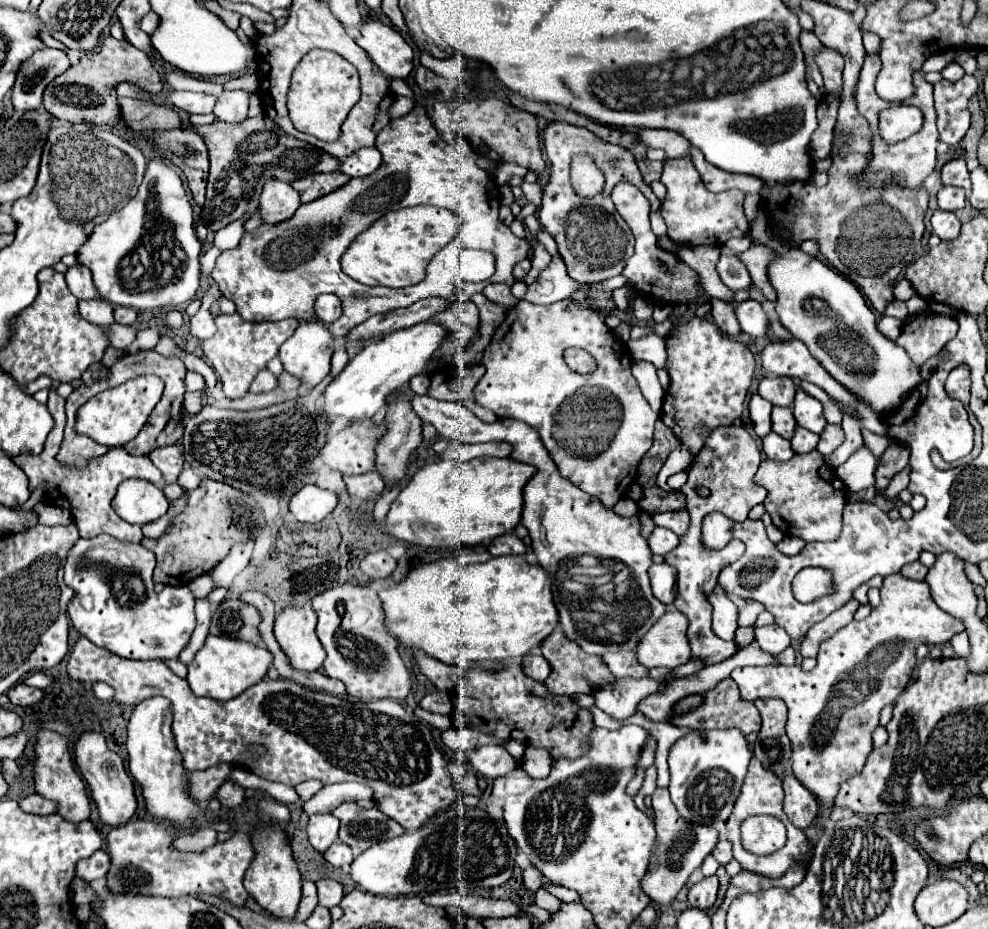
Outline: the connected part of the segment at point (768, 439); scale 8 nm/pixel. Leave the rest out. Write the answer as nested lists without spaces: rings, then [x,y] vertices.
[[[773,431],[769,435],[765,435],[761,441],[763,441],[763,451],[765,451],[765,455],[769,459],[787,461],[787,459],[791,459],[795,455],[793,449],[791,449],[791,443],[787,439],[783,439],[781,435],[773,433]]]

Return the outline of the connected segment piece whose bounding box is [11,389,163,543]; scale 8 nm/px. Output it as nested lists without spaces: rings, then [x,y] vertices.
[[[51,389],[47,407],[49,407],[51,413],[55,413],[55,427],[51,429],[43,451],[39,455],[23,453],[23,455],[17,455],[17,457],[11,457],[23,469],[23,473],[27,475],[29,489],[35,491],[37,487],[43,487],[45,497],[49,501],[53,501],[53,505],[67,509],[71,513],[71,517],[73,517],[73,521],[79,529],[79,535],[83,539],[91,539],[95,535],[107,533],[107,535],[111,535],[119,541],[139,543],[143,539],[141,527],[135,527],[135,525],[119,519],[119,515],[111,507],[111,501],[115,497],[117,487],[123,481],[127,481],[127,479],[145,479],[145,481],[151,481],[153,485],[161,487],[163,485],[163,473],[151,463],[149,457],[129,455],[123,449],[125,441],[119,435],[117,435],[117,443],[113,443],[113,447],[109,447],[109,453],[103,455],[103,457],[93,459],[85,471],[75,471],[75,469],[67,471],[67,467],[59,467],[59,463],[55,461],[55,455],[59,451],[59,445],[61,445],[61,439],[63,439],[63,429],[65,429],[65,399],[55,389]]]

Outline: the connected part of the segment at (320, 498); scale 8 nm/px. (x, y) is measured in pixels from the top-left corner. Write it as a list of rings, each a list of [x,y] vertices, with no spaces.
[[[305,485],[291,497],[289,509],[301,523],[317,523],[325,519],[339,503],[339,495],[317,485]]]

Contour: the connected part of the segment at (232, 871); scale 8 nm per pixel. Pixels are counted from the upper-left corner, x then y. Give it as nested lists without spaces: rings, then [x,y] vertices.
[[[131,821],[107,835],[107,851],[111,855],[111,869],[107,873],[109,891],[131,891],[137,895],[183,897],[193,893],[219,895],[233,905],[243,905],[249,897],[243,887],[243,875],[255,859],[251,835],[237,831],[229,841],[215,843],[205,853],[179,853],[171,841],[179,833],[167,821]]]

